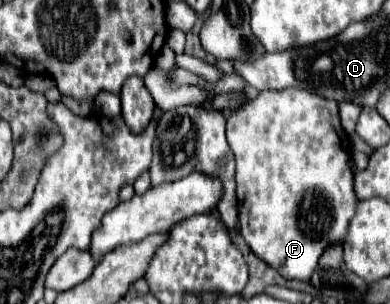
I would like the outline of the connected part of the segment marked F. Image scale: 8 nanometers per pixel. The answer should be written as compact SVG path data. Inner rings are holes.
M290 87L286 91L262 91L256 99L252 99L250 103L246 103L242 107L242 111L236 111L228 117L226 123L226 137L228 143L234 151L236 157L236 193L238 193L238 211L240 211L240 223L242 223L242 237L248 243L248 247L252 249L252 253L262 259L264 263L268 263L270 267L274 267L282 277L286 279L300 279L300 281L308 281L312 271L318 265L320 255L324 253L324 249L332 243L332 241L342 241L348 229L348 223L354 215L354 207L356 207L356 195L354 195L354 175L350 169L350 147L348 147L348 135L344 133L342 125L340 125L340 117L338 117L338 103L334 103L332 99L322 99L320 95L314 95L312 91L306 89L298 89L298 87Z

